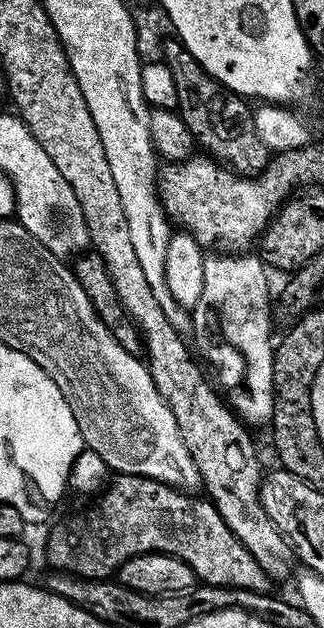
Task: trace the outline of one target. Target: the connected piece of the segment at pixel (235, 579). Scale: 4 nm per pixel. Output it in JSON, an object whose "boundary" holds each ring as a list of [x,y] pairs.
{"boundary":[[[120,474],[110,479],[105,492],[98,495],[95,507],[88,514],[75,514],[59,522],[47,534],[47,562],[55,572],[74,574],[77,578],[107,580],[118,571],[125,560],[135,554],[175,554],[189,568],[193,568],[196,579],[205,586],[228,586],[245,588],[253,592],[268,593],[273,586],[272,579],[253,560],[253,556],[233,536],[233,532],[221,520],[217,508],[206,497],[184,492],[174,486],[166,486],[152,478],[136,474]]]}

